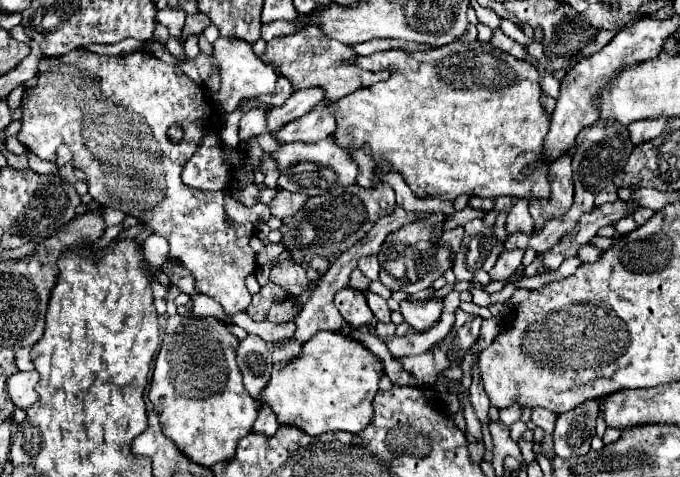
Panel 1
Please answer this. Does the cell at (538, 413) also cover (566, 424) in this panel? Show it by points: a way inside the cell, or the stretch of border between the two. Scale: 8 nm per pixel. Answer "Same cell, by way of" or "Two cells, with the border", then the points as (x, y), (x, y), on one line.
Two cells, with the border (553, 454), (554, 444), (552, 443), (552, 433), (555, 429), (555, 422), (558, 415)

